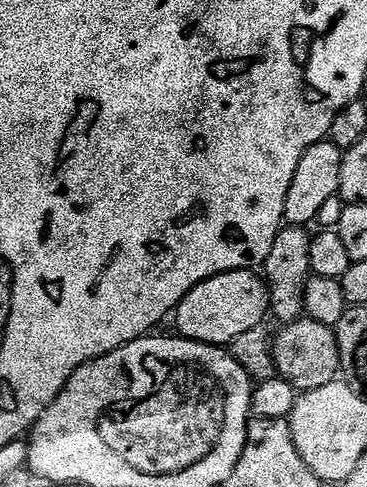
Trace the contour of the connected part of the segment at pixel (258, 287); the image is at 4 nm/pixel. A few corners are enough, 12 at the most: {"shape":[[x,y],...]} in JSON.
{"shape":[[254,270],[201,281],[173,312],[184,339],[230,345],[264,326]]}

